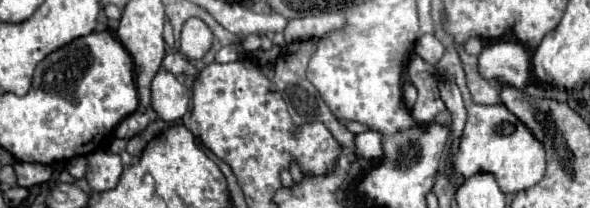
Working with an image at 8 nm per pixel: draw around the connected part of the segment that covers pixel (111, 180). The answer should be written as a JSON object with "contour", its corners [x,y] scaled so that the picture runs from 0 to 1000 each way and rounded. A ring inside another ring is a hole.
{"contour":[[[158,731],[147,750],[151,798],[147,798],[147,875],[161,923],[178,923],[188,913],[202,885],[208,788],[205,750],[188,740],[188,731]]]}

